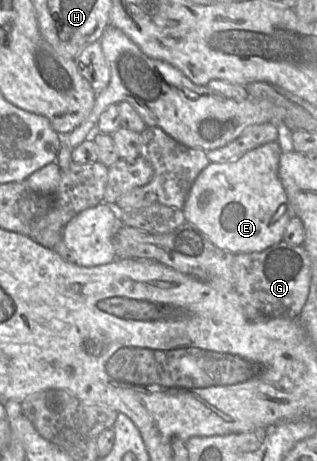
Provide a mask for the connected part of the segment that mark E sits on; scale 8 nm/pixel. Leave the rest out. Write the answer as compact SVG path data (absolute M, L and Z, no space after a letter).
M274 141L270 143L263 144L258 146L238 159L231 162L223 162L223 163L211 163L206 166L198 175L196 180L194 181L184 207L182 208L186 221L194 224L198 227L208 238L209 240L218 248L230 251L234 254L236 253L251 253L251 252L260 252L268 247L275 245L283 240L284 230L289 222L289 220L293 217L292 211L290 211L288 205L288 197L285 192L285 189L282 185L282 182L279 178L278 169L279 169L279 160L283 150L281 145Z

